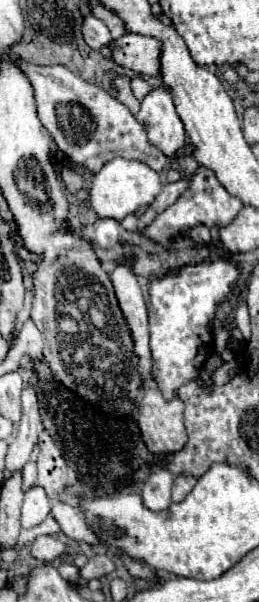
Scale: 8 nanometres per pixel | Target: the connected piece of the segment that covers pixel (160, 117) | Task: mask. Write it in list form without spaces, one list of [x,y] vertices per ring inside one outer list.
[[[160,85],[152,89],[144,97],[136,119],[146,125],[148,137],[164,151],[164,155],[174,155],[180,147],[184,147],[186,131],[174,109],[170,87]]]

